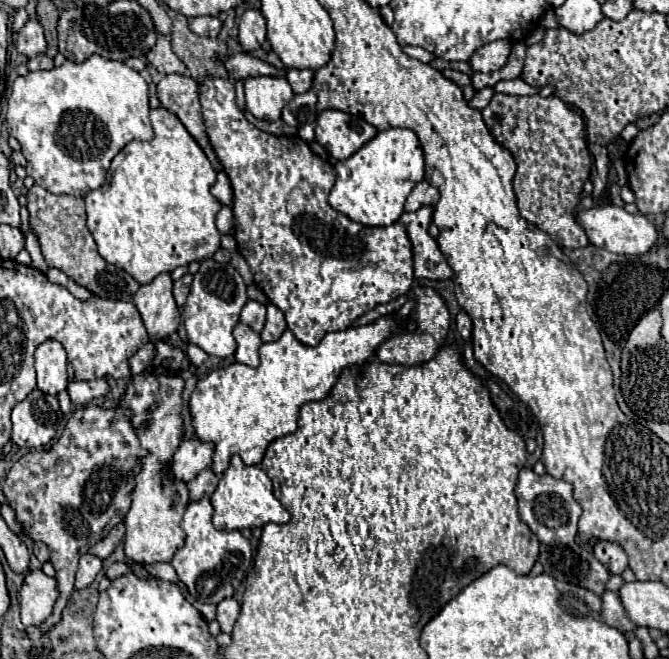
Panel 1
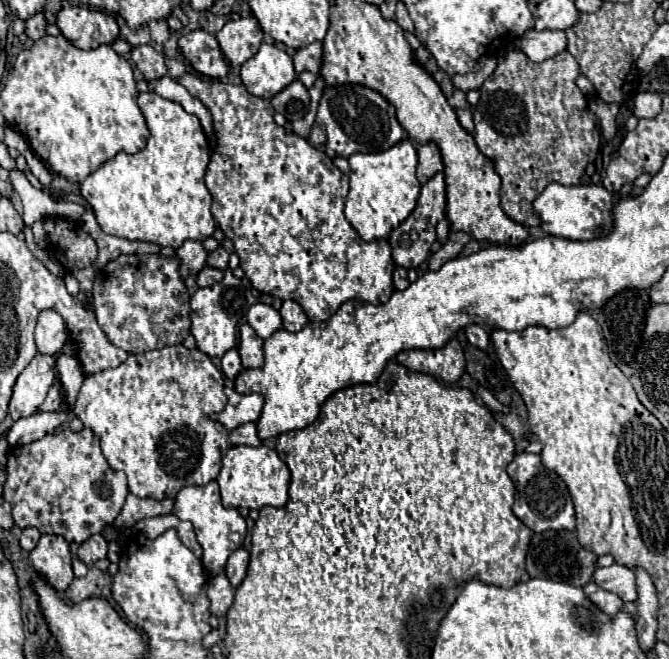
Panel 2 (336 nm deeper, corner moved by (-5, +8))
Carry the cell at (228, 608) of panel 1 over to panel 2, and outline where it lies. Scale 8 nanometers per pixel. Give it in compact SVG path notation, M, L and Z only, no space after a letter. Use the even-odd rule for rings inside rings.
M235 550L235 554L231 554L231 558L227 560L225 574L227 574L233 588L237 588L243 582L245 574L247 574L247 566L249 566L247 550Z

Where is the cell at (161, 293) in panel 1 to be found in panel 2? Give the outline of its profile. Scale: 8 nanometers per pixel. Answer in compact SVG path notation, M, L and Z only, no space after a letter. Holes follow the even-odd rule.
M187 240L175 252L175 256L179 258L179 274L183 280L189 276L195 276L205 266L205 260L207 260L207 252L203 250L201 242L193 242L193 240Z

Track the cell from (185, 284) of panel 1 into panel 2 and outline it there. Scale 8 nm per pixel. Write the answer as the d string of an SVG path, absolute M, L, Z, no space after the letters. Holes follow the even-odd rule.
M205 266L199 276L197 276L197 286L205 288L205 286L213 286L215 282L219 282L219 278L223 278L223 272L217 270L217 268L211 268L211 266Z

